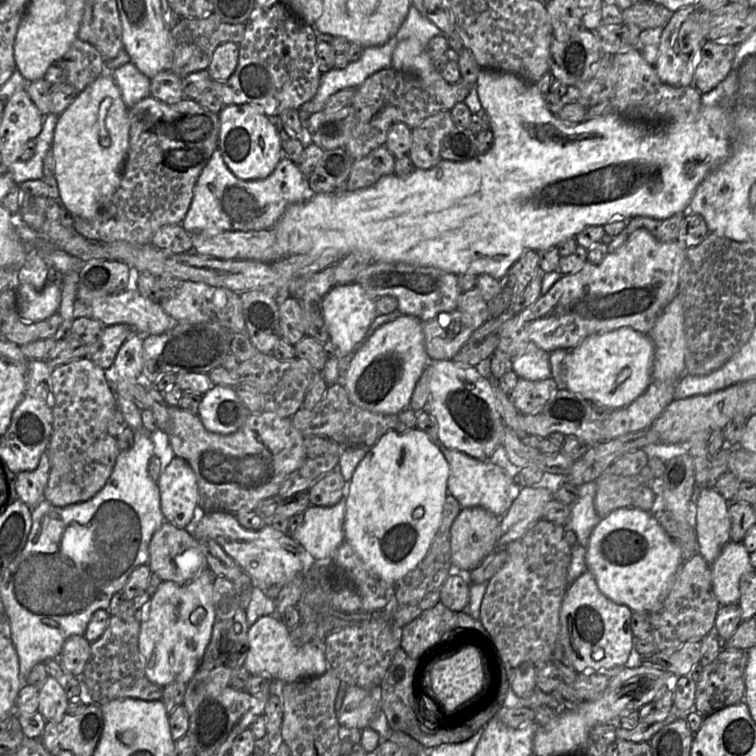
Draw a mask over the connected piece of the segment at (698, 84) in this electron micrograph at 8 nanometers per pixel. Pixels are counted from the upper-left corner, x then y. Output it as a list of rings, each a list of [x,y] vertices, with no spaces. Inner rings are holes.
[[[706,40],[701,47],[693,74],[693,86],[701,93],[711,92],[728,75],[736,45]]]

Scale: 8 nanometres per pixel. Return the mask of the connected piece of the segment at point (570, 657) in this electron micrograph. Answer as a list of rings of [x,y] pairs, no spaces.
[[[586,570],[569,584],[560,607],[560,642],[567,662],[577,673],[624,667],[635,648],[631,632],[632,613],[627,606],[606,597],[598,588],[593,573]]]

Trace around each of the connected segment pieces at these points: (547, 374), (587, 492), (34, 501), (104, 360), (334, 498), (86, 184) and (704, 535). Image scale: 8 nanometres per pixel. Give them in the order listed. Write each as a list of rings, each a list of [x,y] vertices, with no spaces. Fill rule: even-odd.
[[[528,343],[524,352],[512,359],[512,371],[519,378],[530,381],[551,378],[549,353]]]
[[[594,481],[578,486],[578,499],[570,507],[571,515],[565,525],[565,531],[566,529],[574,531],[578,544],[586,548],[593,529],[601,519],[594,506],[596,489],[596,482]]]
[[[47,453],[41,455],[37,468],[23,471],[16,475],[16,491],[18,499],[34,508],[44,499],[44,492],[50,473],[50,459]]]
[[[128,324],[104,327],[97,340],[89,346],[88,358],[101,369],[111,373],[119,349],[135,333],[135,328]]]
[[[339,463],[329,473],[320,477],[309,489],[309,500],[315,506],[333,506],[343,496],[346,481],[339,470]]]
[[[105,72],[99,76],[95,81],[89,84],[82,92],[80,92],[77,97],[72,101],[72,103],[65,109],[65,111],[59,116],[58,123],[55,130],[55,136],[52,145],[52,151],[54,154],[55,162],[55,178],[58,183],[58,188],[60,192],[61,206],[65,206],[73,216],[79,216],[85,219],[93,218],[104,206],[106,206],[114,193],[118,189],[124,166],[128,156],[129,149],[129,135],[130,133],[130,119],[128,116],[128,107],[125,105],[120,89],[115,83],[109,72]]]
[[[712,486],[701,489],[695,502],[698,553],[712,565],[730,539],[729,502]]]

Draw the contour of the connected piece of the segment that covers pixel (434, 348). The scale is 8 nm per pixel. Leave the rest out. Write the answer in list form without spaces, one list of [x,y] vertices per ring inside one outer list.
[[[455,309],[422,322],[424,342],[430,360],[452,360],[475,330],[467,314]]]

